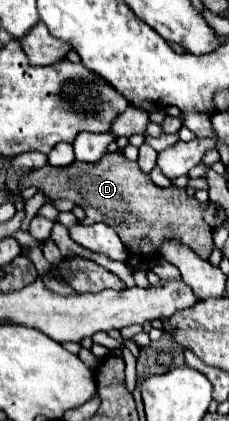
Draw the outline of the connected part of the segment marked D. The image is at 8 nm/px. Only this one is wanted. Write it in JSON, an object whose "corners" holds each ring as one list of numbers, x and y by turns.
{"corners":[[107,153,103,159,95,163,73,161,69,167,51,167,45,165,41,169,29,171,19,179,19,187,35,187,49,201,71,199,79,207,85,209,87,219,83,225,105,223,113,227,127,247,129,253,139,255,139,239,147,235,155,247,165,239,179,239,185,245,193,247,193,251,201,259,209,259,213,247,211,227,203,221,203,211,207,205,199,203,195,197,187,197,185,189,167,187,161,189,151,183,149,175,141,173,135,161,125,159,123,153]]}

